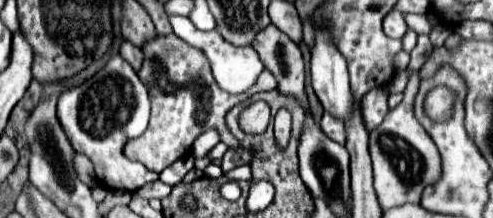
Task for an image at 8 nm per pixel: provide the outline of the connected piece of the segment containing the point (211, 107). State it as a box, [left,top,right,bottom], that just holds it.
[124,35,276,173]

